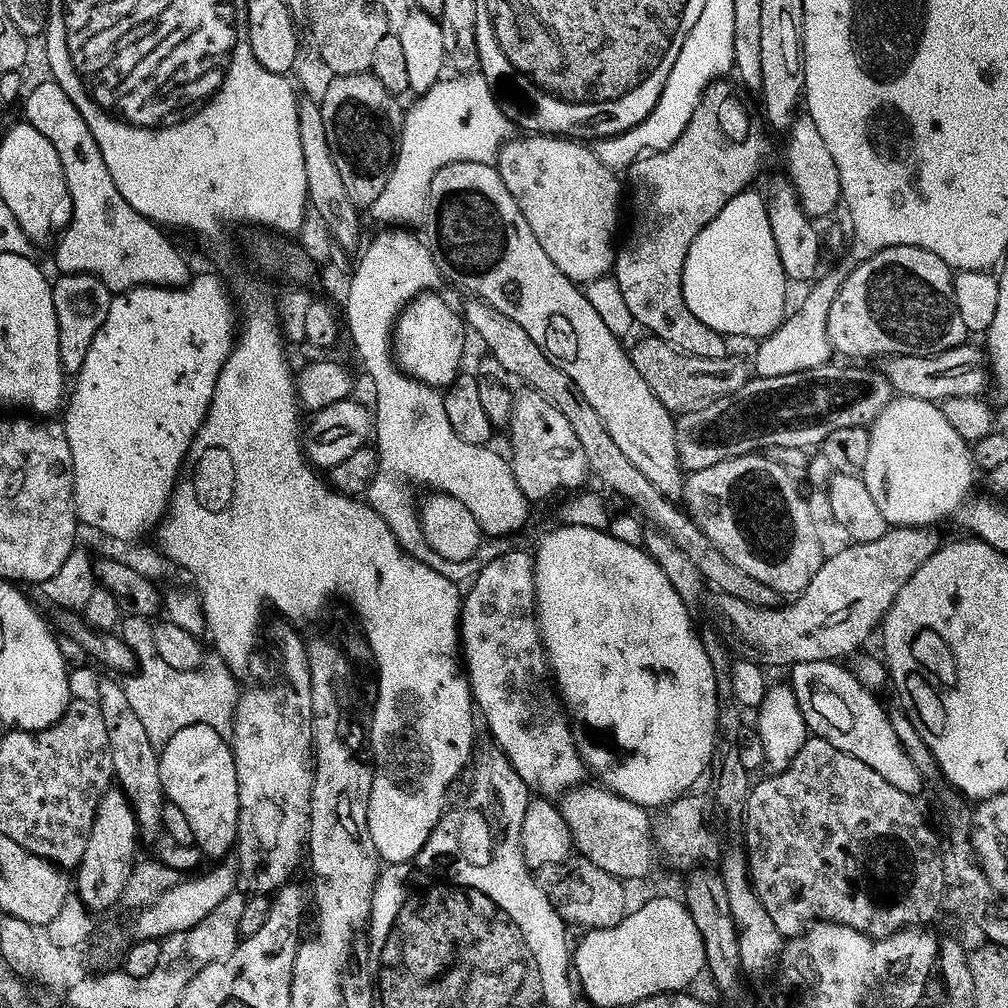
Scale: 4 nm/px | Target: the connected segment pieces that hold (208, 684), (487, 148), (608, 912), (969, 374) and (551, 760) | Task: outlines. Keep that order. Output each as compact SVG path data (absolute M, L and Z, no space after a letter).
M135 614L123 617L122 635L126 644L136 653L138 667L135 672L123 677L122 685L131 709L138 714L153 746L157 750L164 748L166 742L178 734L178 730L186 730L186 726L195 724L205 724L221 734L231 733L241 693L241 689L236 688L237 677L222 662L215 662L203 670L174 670L174 666L164 662L157 654L155 633L153 621L149 617Z
M456 74L453 80L441 78L430 91L415 97L412 109L405 111L398 129L396 158L392 161L392 173L386 178L386 187L370 205L370 212L380 226L416 226L424 219L426 202L430 194L430 182L442 166L454 162L482 162L492 164L500 154L500 148L509 139L508 120L500 109L498 101L492 97L494 88L482 74Z
M569 858L535 869L534 875L542 894L546 894L565 925L577 924L580 930L612 928L626 915L625 885L606 870L594 866L594 862L583 858Z
M971 342L933 356L885 356L879 364L879 373L890 382L896 396L943 402L950 398L980 396L983 388L990 384L990 364L985 349L975 348Z
M504 552L501 556L496 556L480 573L476 576L476 581L472 584L472 589L467 589L466 597L462 602L462 611L460 613L460 624L462 625L462 656L468 659L468 669L466 675L468 683L472 686L472 699L475 707L484 715L484 720L488 723L488 728L492 731L491 739L497 748L501 748L504 757L512 763L514 770L518 770L518 776L522 782L526 782L529 793L535 794L540 798L559 798L564 793L575 788L586 780L586 765L579 748L576 746L572 734L572 725L569 717L566 715L566 709L550 679L550 665L548 662L548 651L544 648L544 638L540 634L540 621L536 611L536 566L531 555L524 552Z

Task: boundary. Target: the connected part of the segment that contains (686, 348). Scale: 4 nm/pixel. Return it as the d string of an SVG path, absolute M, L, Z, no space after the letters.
M720 78L709 84L686 130L674 143L661 152L650 152L635 160L627 169L626 176L632 183L632 200L636 203L636 217L632 220L632 233L624 245L619 245L614 256L614 279L622 295L626 298L627 309L635 323L645 329L645 333L656 336L671 344L678 352L698 358L722 358L729 355L729 341L721 333L706 326L686 306L682 294L682 270L690 242L710 223L739 192L745 191L748 184L760 172L764 164L764 155L768 152L768 140L760 133L760 124L752 120L742 97L736 93L735 83L727 84L727 79Z

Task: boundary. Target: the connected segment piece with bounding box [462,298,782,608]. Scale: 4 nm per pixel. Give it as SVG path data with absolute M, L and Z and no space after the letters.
M468 298L468 301L465 302L462 318L467 327L477 331L486 342L487 355L502 362L509 377L517 376L518 379L524 380L520 382L527 387L538 390L538 394L542 394L546 398L546 402L554 405L556 411L566 418L566 422L570 422L574 434L578 434L578 442L582 442L582 450L586 450L588 466L594 473L595 479L597 476L610 491L617 492L618 495L625 496L626 499L637 504L656 523L653 525L659 531L667 534L678 548L694 562L694 566L698 566L705 581L711 587L713 584L717 593L732 595L734 598L740 598L742 601L760 608L781 607L782 593L766 586L766 582L758 582L758 578L750 578L750 574L746 574L746 570L734 566L734 562L727 560L713 546L710 538L706 538L706 534L696 525L692 516L683 507L680 509L676 502L669 497L663 496L658 490L658 486L654 486L654 482L650 482L650 478L646 478L646 474L642 474L642 470L638 470L638 466L634 466L634 462L630 462L630 458L626 458L626 454L622 454L622 450L618 450L614 438L610 438L610 430L606 430L602 418L598 418L598 410L594 410L594 406L590 406L590 402L586 402L586 398L577 393L572 379L558 366L554 366L550 357L534 343L530 334L526 334L526 330L522 330L522 326L518 326L518 322L511 320L506 313L494 310L485 300L475 298Z

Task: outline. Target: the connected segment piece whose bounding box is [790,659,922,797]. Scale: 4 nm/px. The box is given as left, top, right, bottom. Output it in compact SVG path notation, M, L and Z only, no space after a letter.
M833 660L793 664L790 668L790 683L798 698L804 720L815 735L821 736L830 746L866 762L870 770L878 770L890 786L898 786L907 796L915 797L922 785L920 771L910 762L910 754L902 750L894 726L890 726L890 715L884 712L877 697L858 682L855 671L843 668L843 663Z

